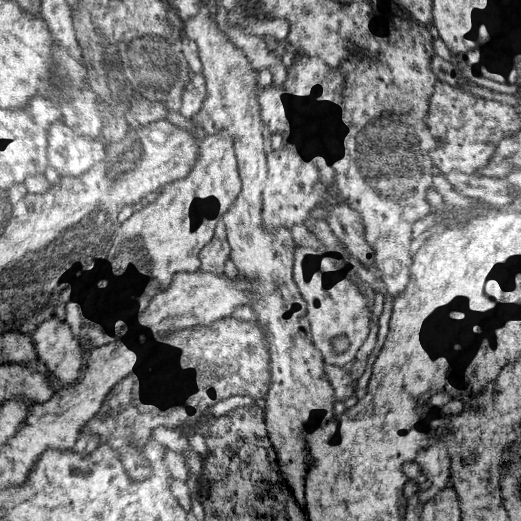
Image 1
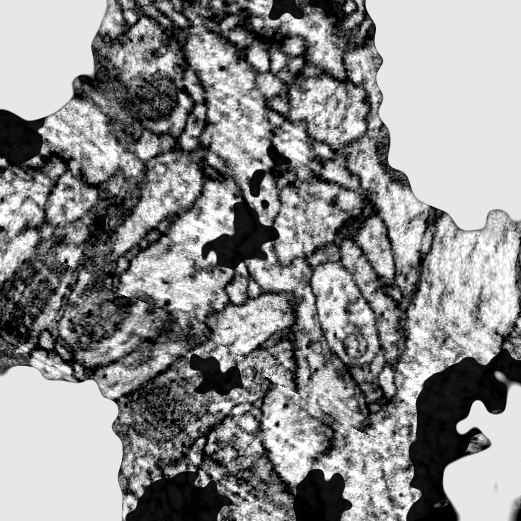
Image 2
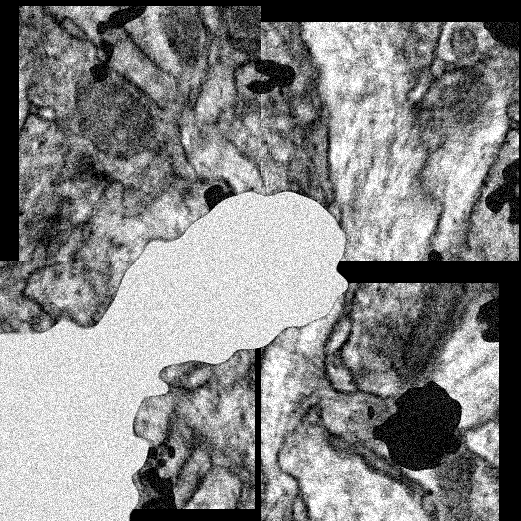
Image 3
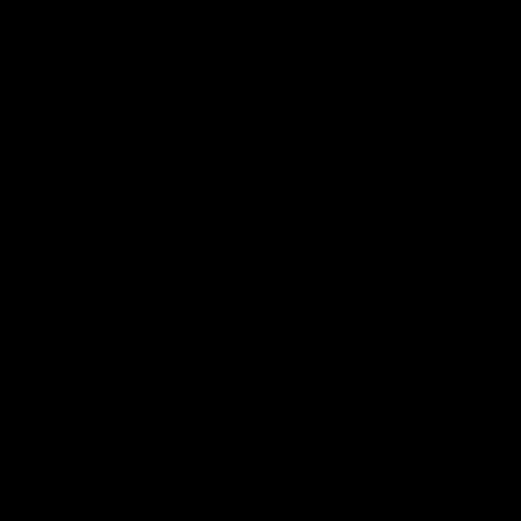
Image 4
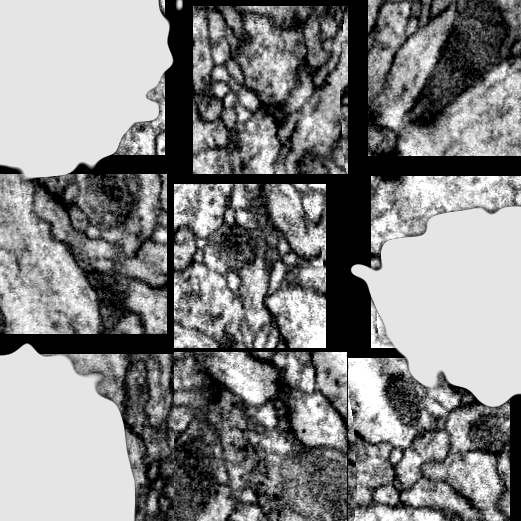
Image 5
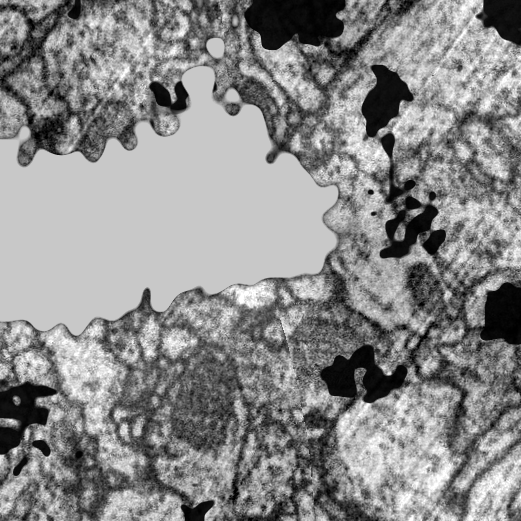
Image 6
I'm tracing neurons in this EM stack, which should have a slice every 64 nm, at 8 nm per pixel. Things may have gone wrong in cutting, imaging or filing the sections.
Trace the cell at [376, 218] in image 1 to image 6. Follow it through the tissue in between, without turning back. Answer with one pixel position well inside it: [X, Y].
[101, 60]

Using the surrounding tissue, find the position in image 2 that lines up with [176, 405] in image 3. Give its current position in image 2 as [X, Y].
[374, 205]

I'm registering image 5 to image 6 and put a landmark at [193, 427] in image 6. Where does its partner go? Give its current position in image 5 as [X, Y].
[174, 510]

